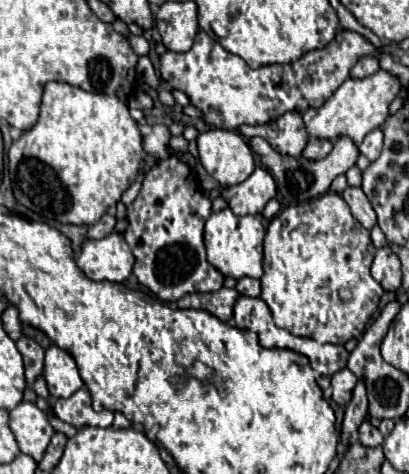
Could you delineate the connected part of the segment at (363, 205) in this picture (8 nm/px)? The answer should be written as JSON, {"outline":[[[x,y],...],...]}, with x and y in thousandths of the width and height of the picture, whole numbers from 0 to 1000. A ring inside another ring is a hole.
{"outline":[[[848,392],[834,414],[839,414],[844,426],[853,430],[858,451],[878,464],[878,473],[883,473],[888,481],[907,485],[907,481],[917,477],[917,468],[922,468],[922,456],[917,456],[917,447],[912,447],[912,439],[907,439],[907,430],[902,430],[892,405],[888,405],[883,397]]]}

